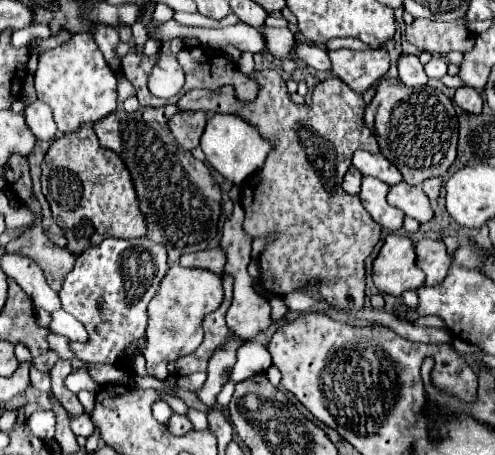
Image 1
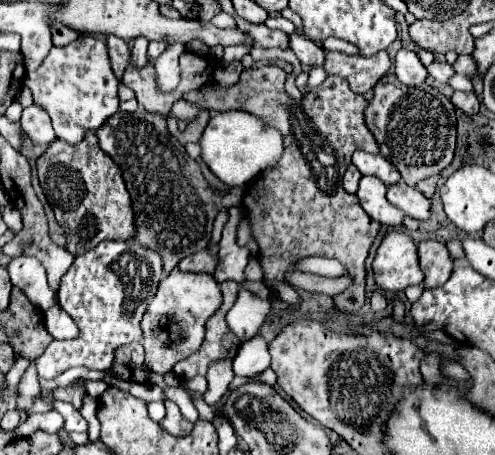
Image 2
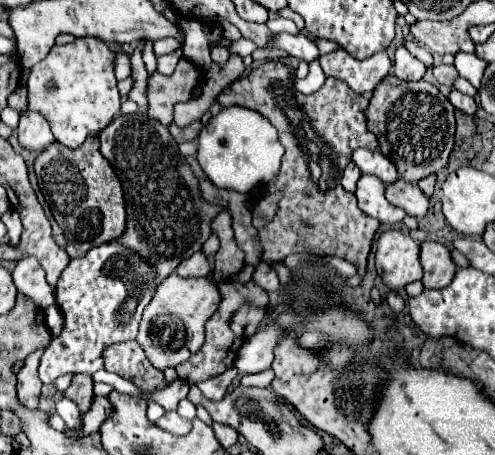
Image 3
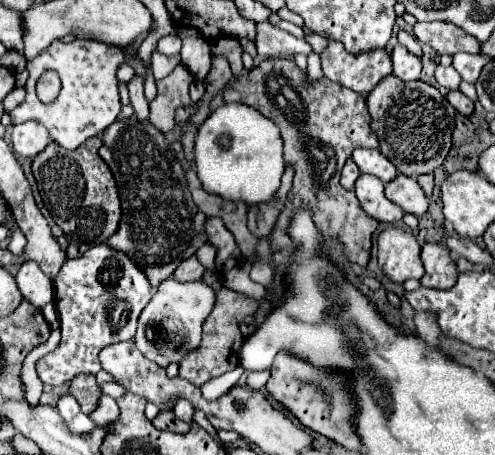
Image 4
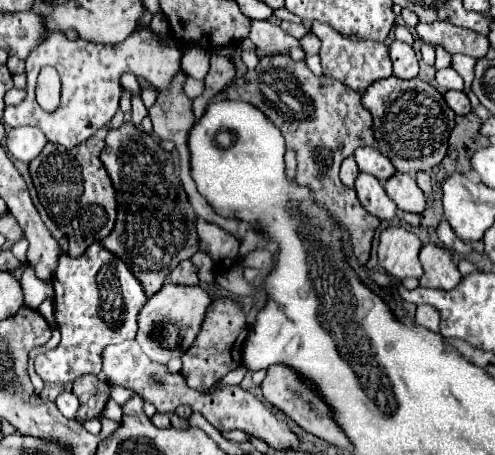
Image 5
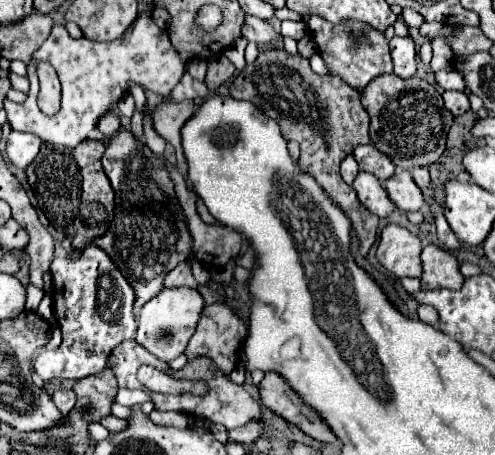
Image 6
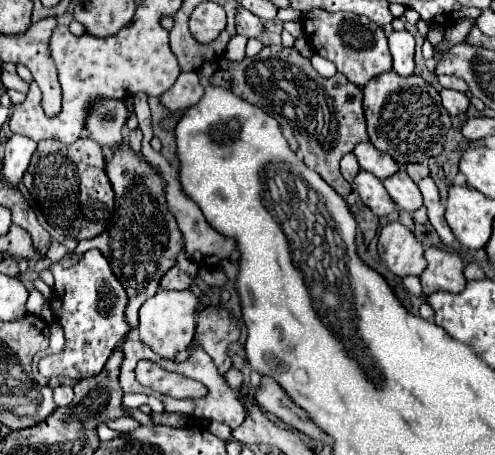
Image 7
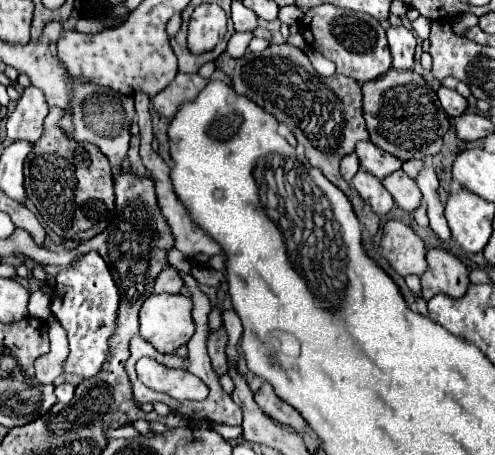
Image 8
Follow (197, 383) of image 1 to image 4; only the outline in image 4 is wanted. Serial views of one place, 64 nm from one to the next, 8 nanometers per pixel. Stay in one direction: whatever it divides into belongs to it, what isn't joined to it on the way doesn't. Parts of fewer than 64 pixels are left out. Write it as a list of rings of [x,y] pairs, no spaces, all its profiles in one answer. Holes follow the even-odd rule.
[[[236,366],[234,370],[230,370],[230,372],[214,378],[214,380],[208,380],[206,384],[202,384],[200,390],[202,390],[204,398],[206,398],[206,400],[218,400],[220,396],[224,396],[224,394],[238,382],[238,378],[240,378],[242,372],[244,372],[244,370],[242,370],[240,366]]]

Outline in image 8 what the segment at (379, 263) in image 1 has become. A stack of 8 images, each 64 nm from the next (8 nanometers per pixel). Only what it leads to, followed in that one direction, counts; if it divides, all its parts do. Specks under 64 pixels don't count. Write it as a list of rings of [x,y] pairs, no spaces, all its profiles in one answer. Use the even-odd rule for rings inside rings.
[[[390,220],[382,228],[380,254],[390,262],[390,266],[400,274],[424,274],[426,272],[426,248],[420,236],[406,224]]]

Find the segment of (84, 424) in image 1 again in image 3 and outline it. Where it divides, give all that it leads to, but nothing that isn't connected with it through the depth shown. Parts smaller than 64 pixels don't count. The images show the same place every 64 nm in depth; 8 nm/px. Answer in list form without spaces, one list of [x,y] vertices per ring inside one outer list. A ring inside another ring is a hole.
[[[60,398],[60,400],[56,402],[56,412],[64,418],[68,430],[76,430],[76,428],[82,426],[82,412],[78,410],[78,406],[76,406],[72,400]]]

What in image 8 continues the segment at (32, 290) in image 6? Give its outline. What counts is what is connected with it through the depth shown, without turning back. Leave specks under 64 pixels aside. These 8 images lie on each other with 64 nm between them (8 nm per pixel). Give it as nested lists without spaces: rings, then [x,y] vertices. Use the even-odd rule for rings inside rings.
[[[32,292],[30,302],[28,302],[28,312],[30,312],[30,316],[46,320],[52,314],[50,312],[50,296],[46,296],[42,292]]]

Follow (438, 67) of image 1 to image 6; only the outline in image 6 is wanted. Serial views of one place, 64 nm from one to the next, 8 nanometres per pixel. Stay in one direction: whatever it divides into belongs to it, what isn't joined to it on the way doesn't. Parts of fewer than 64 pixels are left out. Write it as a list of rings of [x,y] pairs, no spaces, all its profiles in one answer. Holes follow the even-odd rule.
[[[454,68],[436,72],[436,82],[438,82],[438,86],[442,86],[444,90],[464,90],[464,88],[466,88],[462,74],[460,74],[458,70],[454,70]]]

